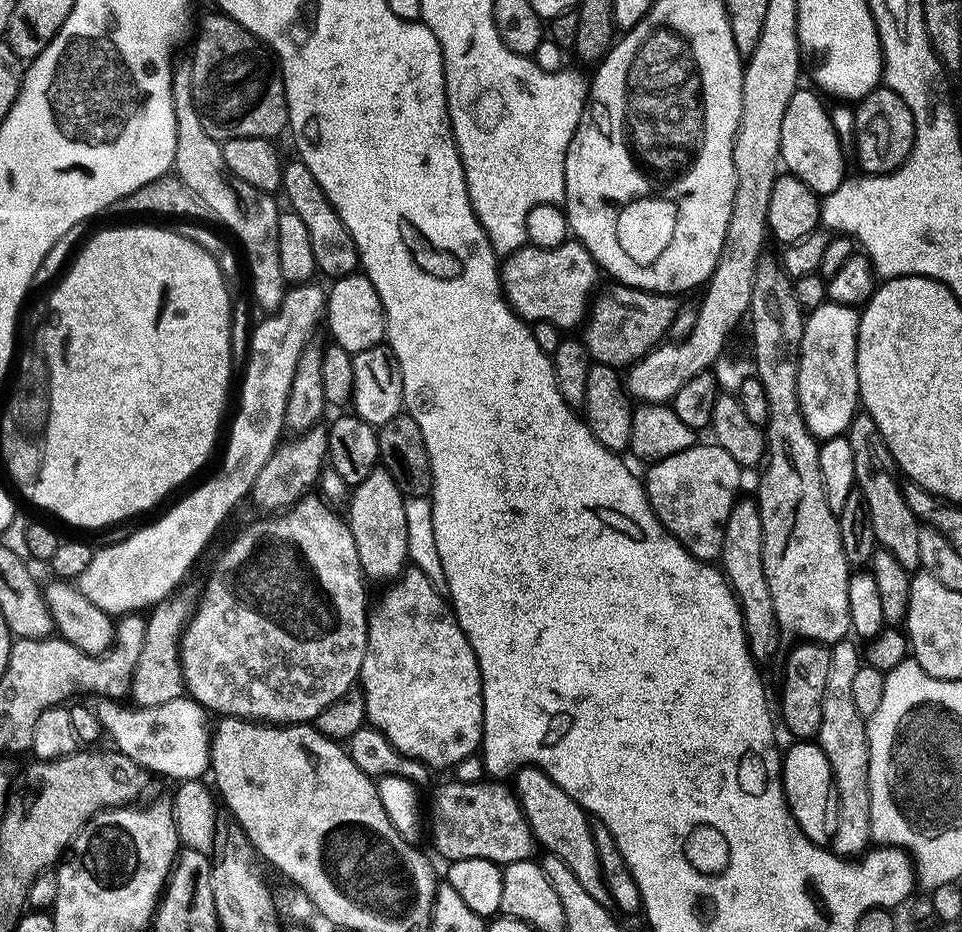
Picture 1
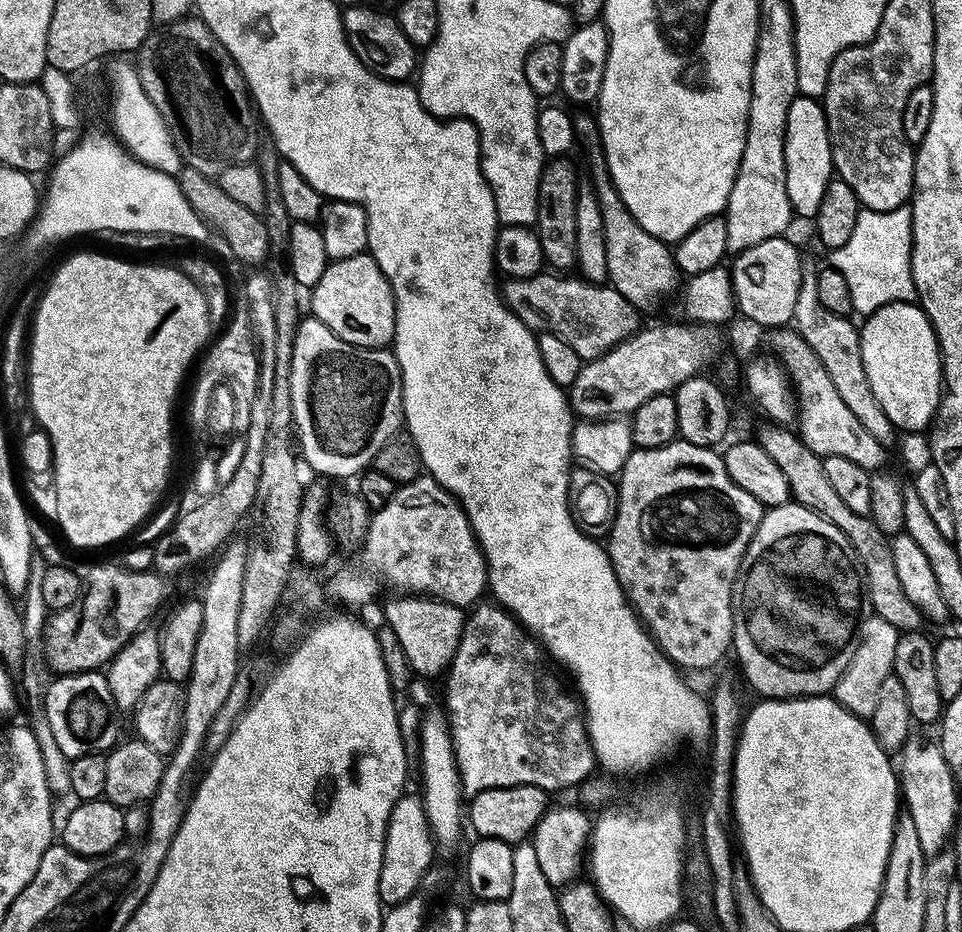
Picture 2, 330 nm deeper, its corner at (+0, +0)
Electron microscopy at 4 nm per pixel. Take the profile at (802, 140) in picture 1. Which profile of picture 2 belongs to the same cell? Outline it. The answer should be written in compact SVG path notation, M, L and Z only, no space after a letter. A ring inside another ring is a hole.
M799 95L788 111L786 130L786 190L790 194L792 211L808 222L815 221L822 210L822 198L834 179L832 167L832 135L823 103L811 96Z

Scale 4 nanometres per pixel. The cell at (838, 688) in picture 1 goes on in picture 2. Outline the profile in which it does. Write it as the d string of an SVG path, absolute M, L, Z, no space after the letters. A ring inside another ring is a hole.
M872 614L863 621L854 662L850 662L850 670L846 670L846 674L842 674L834 693L835 700L843 708L850 710L850 714L854 714L859 720L871 721L872 715L878 711L882 686L885 685L886 678L894 675L896 670L894 658L898 654L898 642L901 635L897 628L890 626L890 622L886 622L886 618L881 616Z

